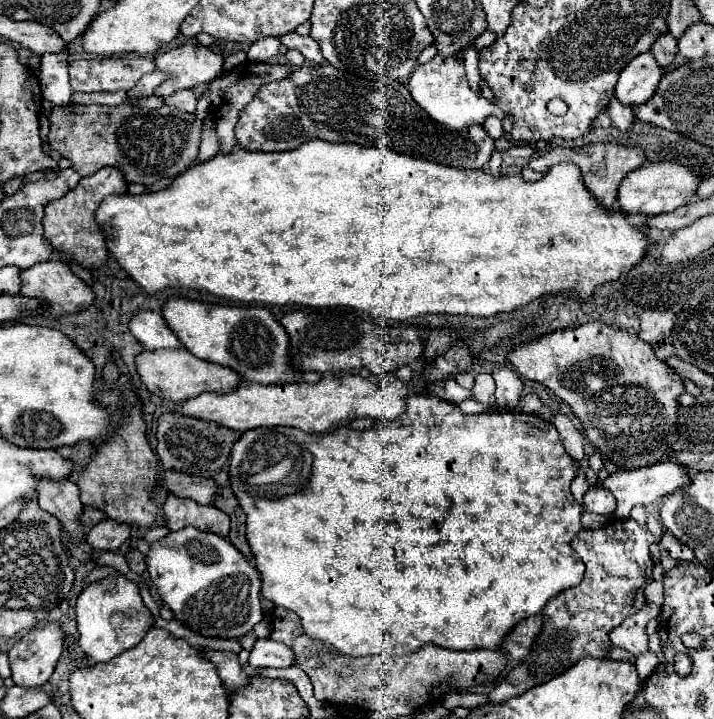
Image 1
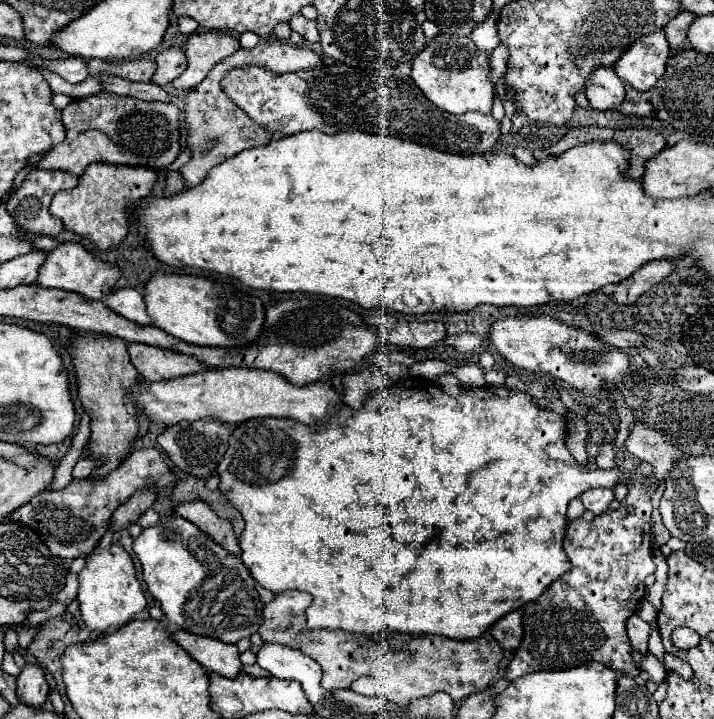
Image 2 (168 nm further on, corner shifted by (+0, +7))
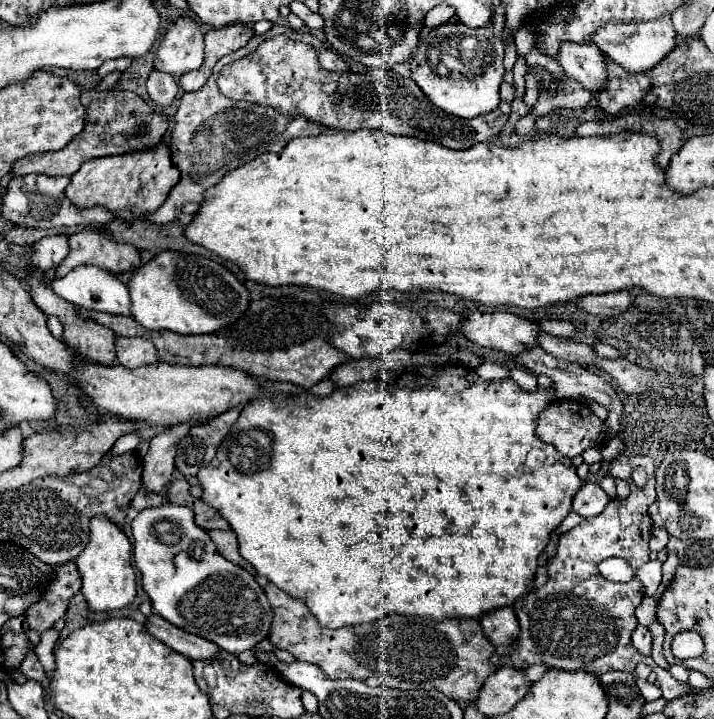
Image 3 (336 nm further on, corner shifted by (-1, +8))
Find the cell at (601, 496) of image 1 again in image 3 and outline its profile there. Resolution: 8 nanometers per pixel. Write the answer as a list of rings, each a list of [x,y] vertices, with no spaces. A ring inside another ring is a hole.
[[[587,481],[585,487],[573,497],[573,511],[581,517],[595,517],[601,515],[601,511],[607,507],[611,497],[599,487],[599,483]]]

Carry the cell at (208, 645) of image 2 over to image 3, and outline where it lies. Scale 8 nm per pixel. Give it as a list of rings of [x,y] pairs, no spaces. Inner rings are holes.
[[[151,615],[149,621],[147,621],[147,629],[159,641],[163,641],[165,645],[179,651],[181,655],[185,655],[191,661],[215,659],[221,653],[221,649],[215,643],[209,643],[209,641],[197,637],[197,635],[185,633],[179,627],[169,625],[161,615]]]

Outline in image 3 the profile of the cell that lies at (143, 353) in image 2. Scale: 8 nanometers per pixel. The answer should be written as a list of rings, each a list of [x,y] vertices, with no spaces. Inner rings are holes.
[[[117,337],[115,349],[117,349],[117,363],[123,367],[137,369],[157,363],[157,351],[153,343],[149,343],[149,339]]]

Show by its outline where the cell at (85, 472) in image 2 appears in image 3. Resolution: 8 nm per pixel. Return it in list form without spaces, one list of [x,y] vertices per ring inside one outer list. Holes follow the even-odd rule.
[[[127,433],[127,435],[119,437],[119,439],[113,443],[113,447],[111,447],[109,455],[113,455],[113,457],[115,457],[115,455],[123,455],[123,453],[127,453],[127,451],[135,451],[137,443],[139,443],[137,435],[135,435],[135,433]]]

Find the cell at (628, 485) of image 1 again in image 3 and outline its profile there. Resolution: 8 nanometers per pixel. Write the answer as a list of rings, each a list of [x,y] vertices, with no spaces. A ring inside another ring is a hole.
[[[443,365],[435,377],[417,373],[403,373],[392,381],[359,382],[347,389],[335,389],[327,397],[309,393],[297,395],[289,403],[273,403],[261,399],[245,405],[229,435],[221,441],[217,457],[209,467],[197,473],[203,487],[203,499],[231,523],[239,539],[239,553],[253,565],[253,569],[267,577],[273,585],[293,597],[305,599],[311,613],[321,627],[339,629],[345,625],[361,625],[381,619],[387,613],[443,619],[481,619],[497,607],[513,605],[521,595],[533,587],[539,555],[545,551],[551,531],[571,511],[573,495],[585,483],[571,463],[563,463],[559,451],[535,435],[537,417],[555,397],[555,389],[539,387],[535,393],[523,391],[515,381],[483,381],[473,369],[465,365]]]

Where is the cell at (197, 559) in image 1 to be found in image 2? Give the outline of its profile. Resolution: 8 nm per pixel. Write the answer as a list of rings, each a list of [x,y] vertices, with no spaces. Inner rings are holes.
[[[168,514],[152,528],[144,528],[134,540],[134,552],[142,564],[142,578],[148,592],[160,602],[164,616],[180,628],[236,644],[258,632],[262,616],[262,600],[254,588],[254,578],[240,558],[228,554],[214,544],[192,522]]]

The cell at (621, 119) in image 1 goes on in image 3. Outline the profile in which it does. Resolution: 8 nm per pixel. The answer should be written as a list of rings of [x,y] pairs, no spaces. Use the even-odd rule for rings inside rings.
[[[563,43],[559,51],[559,63],[569,77],[579,81],[593,95],[605,91],[607,87],[605,55],[593,43],[587,45]]]

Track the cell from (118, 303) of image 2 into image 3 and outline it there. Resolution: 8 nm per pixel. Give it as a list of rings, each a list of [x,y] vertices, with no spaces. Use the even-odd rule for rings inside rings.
[[[81,265],[73,269],[69,275],[61,279],[49,279],[47,287],[55,291],[59,297],[67,299],[69,303],[105,311],[105,313],[117,313],[117,315],[131,315],[131,299],[129,299],[129,289],[125,283],[121,283],[115,275],[109,275],[107,271],[101,271],[91,265]]]

